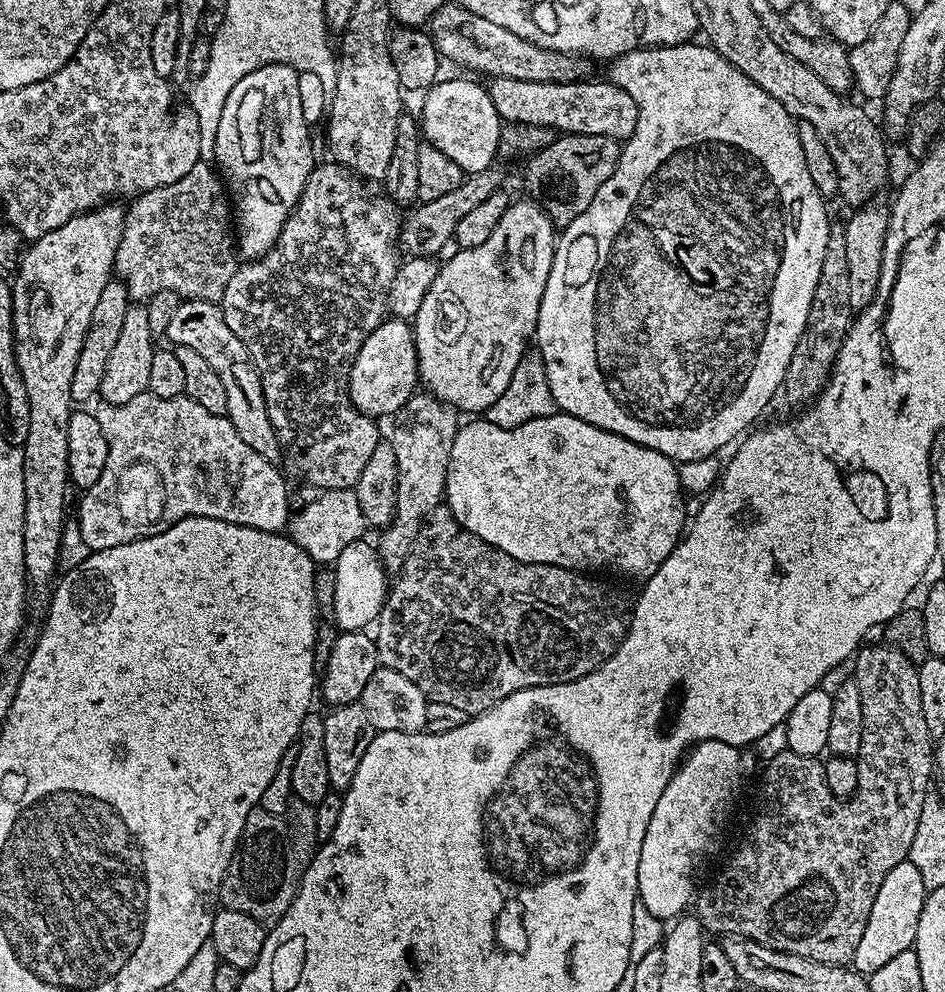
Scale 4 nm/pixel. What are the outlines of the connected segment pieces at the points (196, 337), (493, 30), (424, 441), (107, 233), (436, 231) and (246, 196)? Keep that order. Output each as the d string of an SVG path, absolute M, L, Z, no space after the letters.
M184 300L173 315L166 336L168 340L172 339L173 345L190 346L190 350L202 354L202 358L206 358L206 362L210 362L210 366L214 366L214 374L218 374L218 378L222 378L222 386L226 389L227 417L231 420L234 430L238 430L242 442L246 442L246 446L250 446L250 450L258 450L258 454L262 454L266 459L273 462L279 461L282 449L280 441L276 438L274 426L270 422L270 414L266 410L266 398L262 394L260 375L252 365L252 356L246 350L242 338L238 338L238 334L234 334L234 330L230 330L230 326L226 326L224 309L220 307L219 303L211 300Z
M445 2L428 21L426 31L445 61L453 60L472 72L486 72L490 78L501 76L543 84L574 84L593 75L583 55L555 52L532 44L514 34L511 27L498 26L455 2Z
M414 394L395 417L396 429L390 433L394 458L398 458L396 513L388 527L379 533L380 560L389 573L399 573L427 517L441 507L444 483L448 479L450 449L458 431L458 413L431 394Z
M105 202L100 205L99 208L92 209L91 212L80 212L74 218L70 218L70 222L66 222L62 226L58 226L58 230L50 230L50 234L42 234L42 238L31 241L23 249L19 264L15 268L14 275L11 277L10 283L12 286L12 321L14 322L14 342L16 343L16 357L18 358L18 370L22 370L22 382L26 386L26 398L30 398L30 434L26 434L26 442L22 445L22 451L24 453L24 465L22 466L22 490L24 491L24 534L22 538L22 548L24 550L24 574L26 577L26 583L29 589L34 590L40 596L47 597L50 589L53 587L54 581L58 576L58 561L60 559L60 547L64 545L64 526L66 523L66 517L64 515L68 512L68 488L70 489L70 481L68 479L68 451L66 450L66 426L70 426L70 414L74 410L74 401L70 394L70 382L74 379L74 366L78 362L78 354L82 354L82 342L86 338L88 333L88 327L90 326L90 318L94 318L94 306L98 306L98 298L102 298L102 290L106 290L109 280L113 279L114 267L116 265L116 251L118 250L118 242L122 238L122 230L124 229L124 213L123 207L119 208L119 203Z
M498 166L487 168L484 171L473 172L465 177L462 186L450 190L448 194L442 194L440 198L423 201L417 205L409 217L405 217L400 229L399 247L410 256L431 256L444 249L446 244L453 241L459 222L466 218L470 211L474 210L479 203L486 202L491 194L499 191L504 178Z
M267 64L242 78L234 90L230 90L230 98L226 98L226 106L222 106L222 118L218 122L218 134L216 135L216 151L214 153L214 164L230 193L230 204L234 209L234 236L238 241L238 252L245 261L257 260L259 256L265 256L270 249L276 244L280 237L282 226L288 220L288 215L296 209L296 203L299 202L300 196L304 193L306 182L310 178L314 167L312 160L312 140L308 137L310 125L306 118L302 118L302 105L298 99L298 78L300 73L289 64Z

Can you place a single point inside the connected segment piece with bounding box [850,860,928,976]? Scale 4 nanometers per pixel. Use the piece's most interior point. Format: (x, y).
(892, 925)

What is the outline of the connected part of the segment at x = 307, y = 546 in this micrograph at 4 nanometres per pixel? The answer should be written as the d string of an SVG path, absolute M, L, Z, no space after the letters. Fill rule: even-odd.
M329 488L317 496L320 497L310 501L301 512L293 511L289 515L286 535L298 542L298 546L302 546L318 566L332 566L346 546L365 539L366 525L355 488Z

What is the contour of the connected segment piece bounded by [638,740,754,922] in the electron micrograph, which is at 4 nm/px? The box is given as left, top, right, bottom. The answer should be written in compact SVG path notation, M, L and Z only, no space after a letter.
M701 740L681 759L676 771L666 782L666 790L662 790L662 798L658 798L654 814L650 814L650 826L646 826L646 838L642 838L642 858L638 862L639 903L644 904L661 922L679 917L687 909L684 907L693 903L692 879L696 876L696 867L700 859L711 850L720 827L727 822L732 812L732 803L736 800L736 779L740 772L751 770L752 758L754 760L753 753L739 744Z

